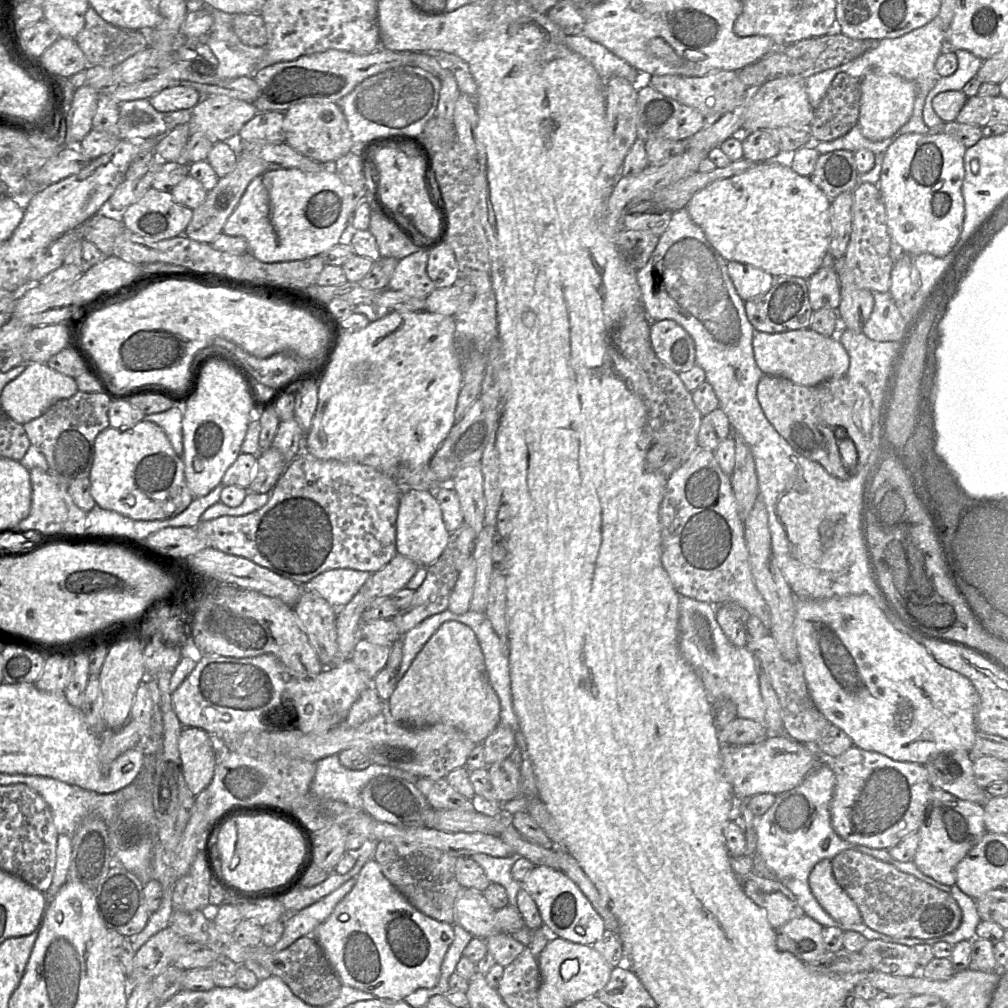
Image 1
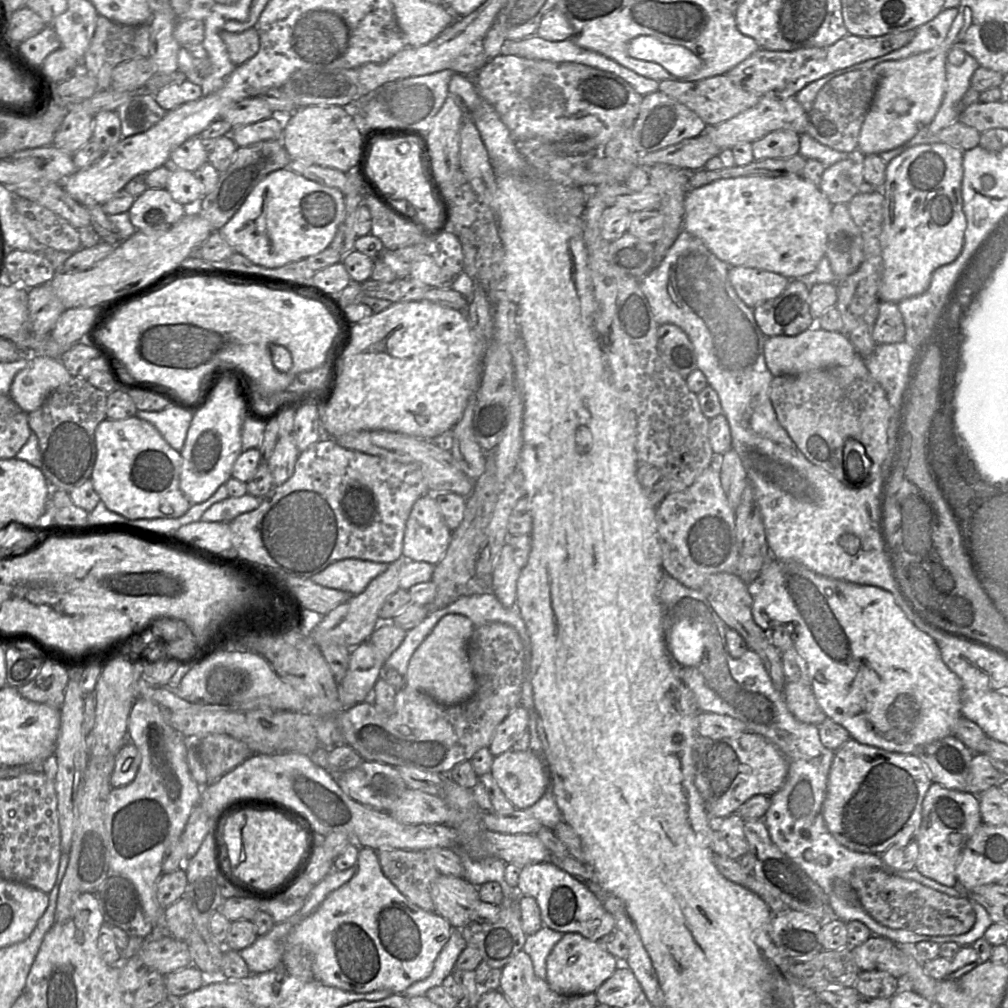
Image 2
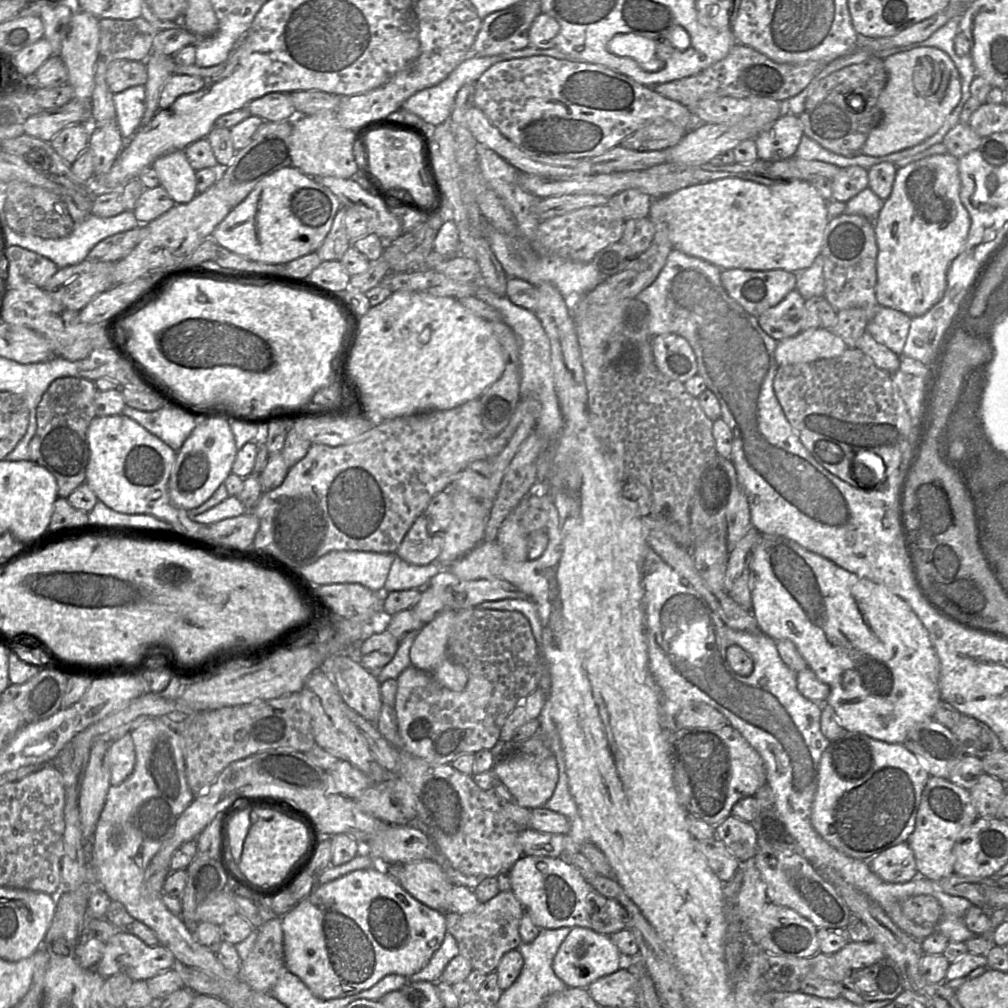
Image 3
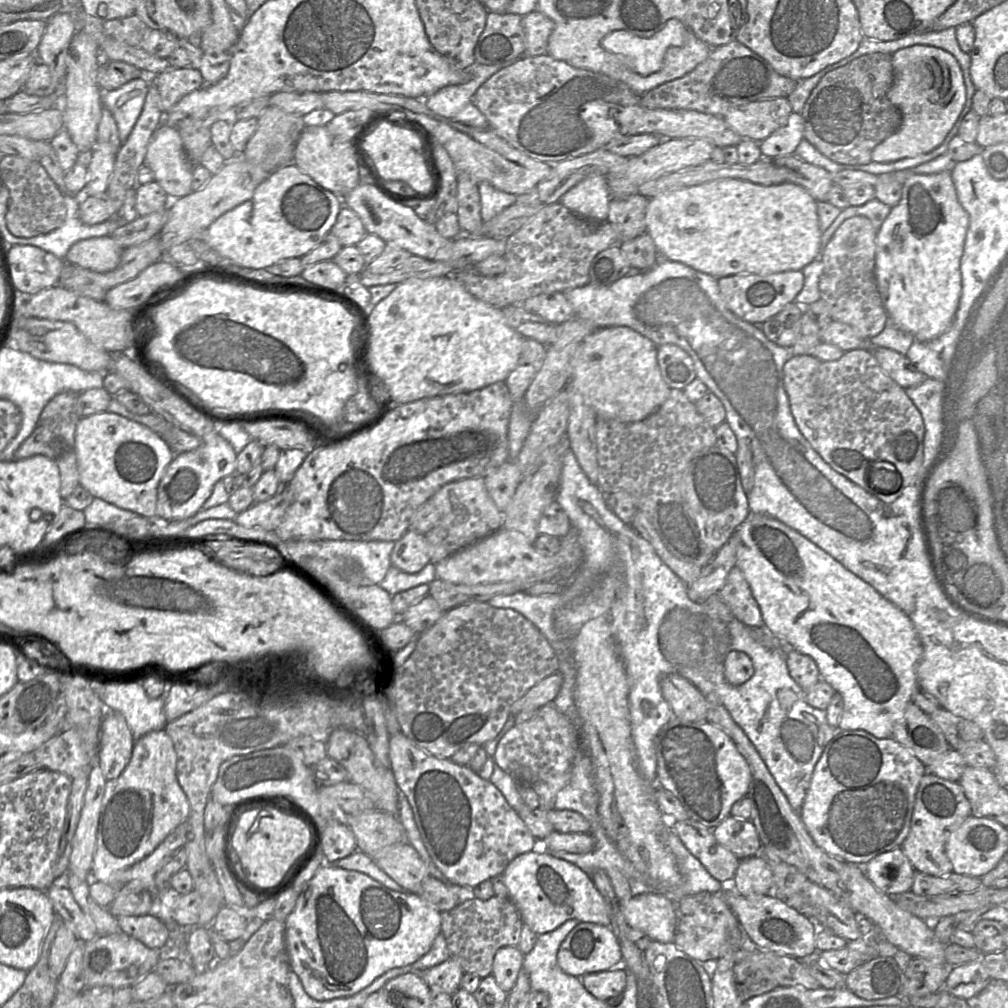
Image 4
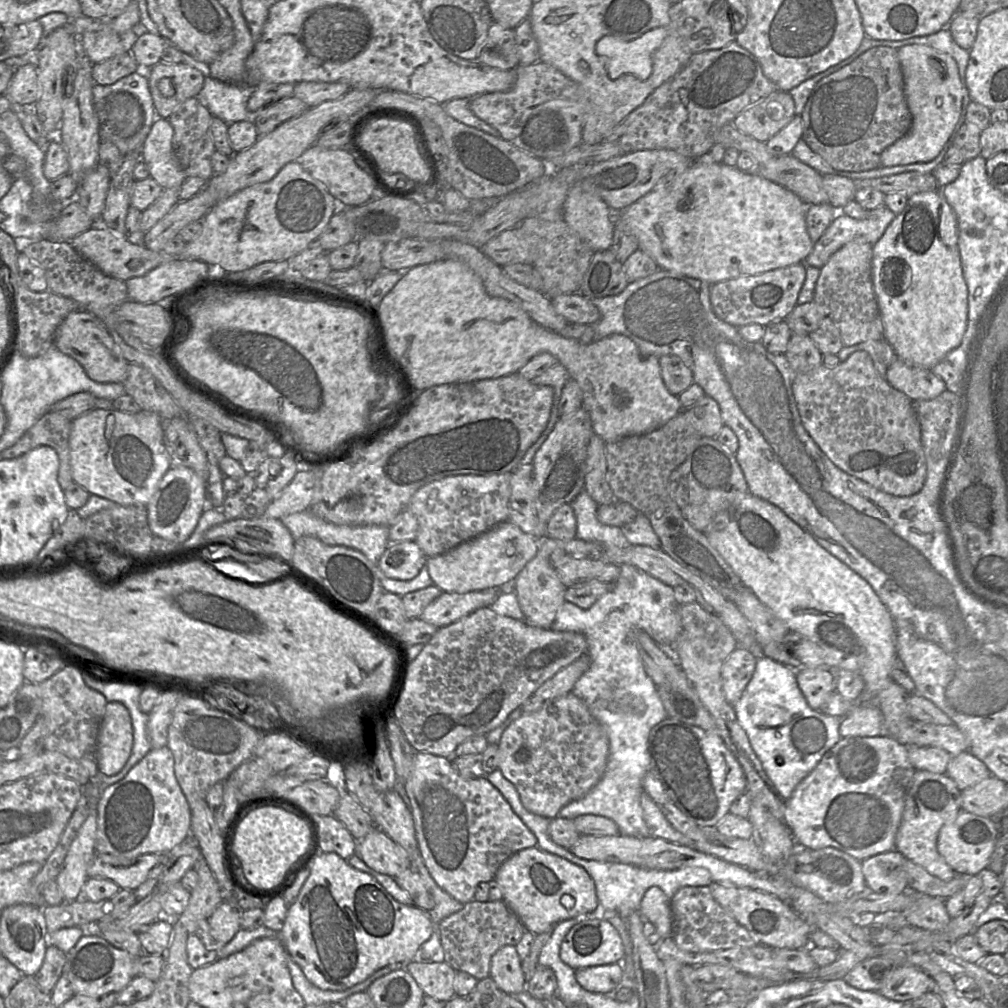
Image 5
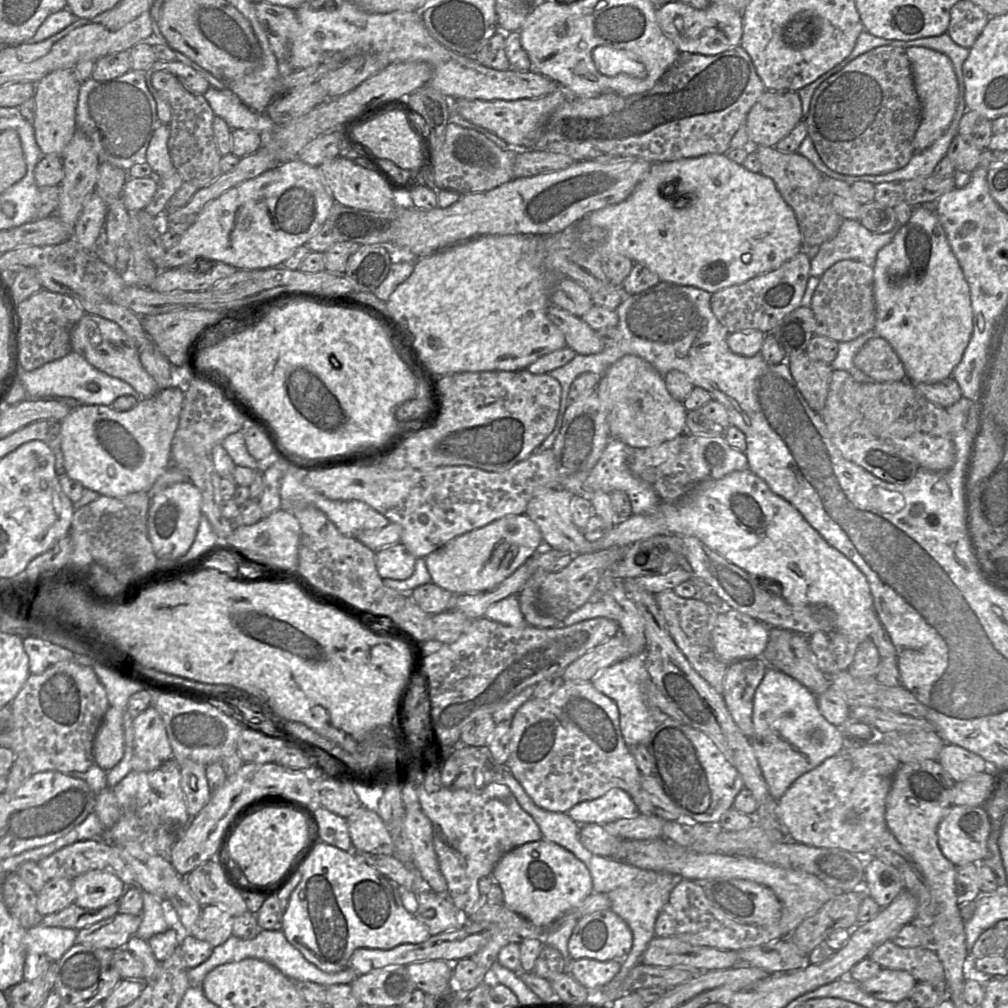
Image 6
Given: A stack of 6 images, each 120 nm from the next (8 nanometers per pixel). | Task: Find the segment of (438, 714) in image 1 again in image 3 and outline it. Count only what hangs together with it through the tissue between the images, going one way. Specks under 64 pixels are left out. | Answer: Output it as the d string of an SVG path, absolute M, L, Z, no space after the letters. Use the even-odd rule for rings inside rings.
M445 610L432 621L425 624L419 631L411 646L409 657L411 666L428 672L444 687L451 691L460 692L466 688L468 673L464 666L453 662L448 656L448 640L457 611Z

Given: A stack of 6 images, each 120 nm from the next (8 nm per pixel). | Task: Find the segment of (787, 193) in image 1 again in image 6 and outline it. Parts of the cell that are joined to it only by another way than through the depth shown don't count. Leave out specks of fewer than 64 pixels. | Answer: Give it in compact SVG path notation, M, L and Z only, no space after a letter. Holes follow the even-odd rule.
M706 154L675 161L654 162L649 172L624 201L595 210L584 217L584 219L589 225L601 227L607 232L604 242L595 248L601 262L606 262L610 257L620 254L656 273L660 281L693 286L711 294L776 270L802 250L802 236L795 213L786 203L773 180L760 172L754 173L749 171L743 165L730 160L726 154Z

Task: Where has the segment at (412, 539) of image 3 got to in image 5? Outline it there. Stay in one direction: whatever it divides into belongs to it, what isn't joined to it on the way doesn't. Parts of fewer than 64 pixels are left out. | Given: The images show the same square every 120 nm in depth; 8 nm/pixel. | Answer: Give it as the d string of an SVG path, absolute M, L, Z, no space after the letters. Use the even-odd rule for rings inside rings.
M400 541L389 544L378 561L378 568L388 578L408 581L420 573L427 559L415 541Z

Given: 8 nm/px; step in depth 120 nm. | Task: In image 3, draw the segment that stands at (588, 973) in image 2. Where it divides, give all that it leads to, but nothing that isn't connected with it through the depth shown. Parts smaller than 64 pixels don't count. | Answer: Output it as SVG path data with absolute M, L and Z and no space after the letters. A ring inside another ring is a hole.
M573 927L560 945L552 963L555 975L567 987L587 988L597 979L620 969L620 951L609 936L589 928Z

